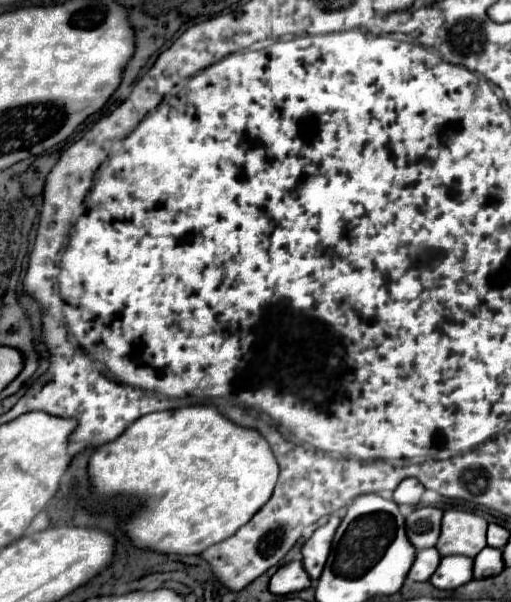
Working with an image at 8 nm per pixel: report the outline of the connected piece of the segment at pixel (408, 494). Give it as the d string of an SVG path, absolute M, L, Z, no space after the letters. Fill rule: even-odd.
M407 477L407 479L403 479L403 481L399 483L399 487L393 491L393 501L395 501L397 505L403 505L403 503L407 503L407 505L417 505L419 499L421 499L421 495L423 495L423 491L425 491L425 487L423 487L415 477Z

